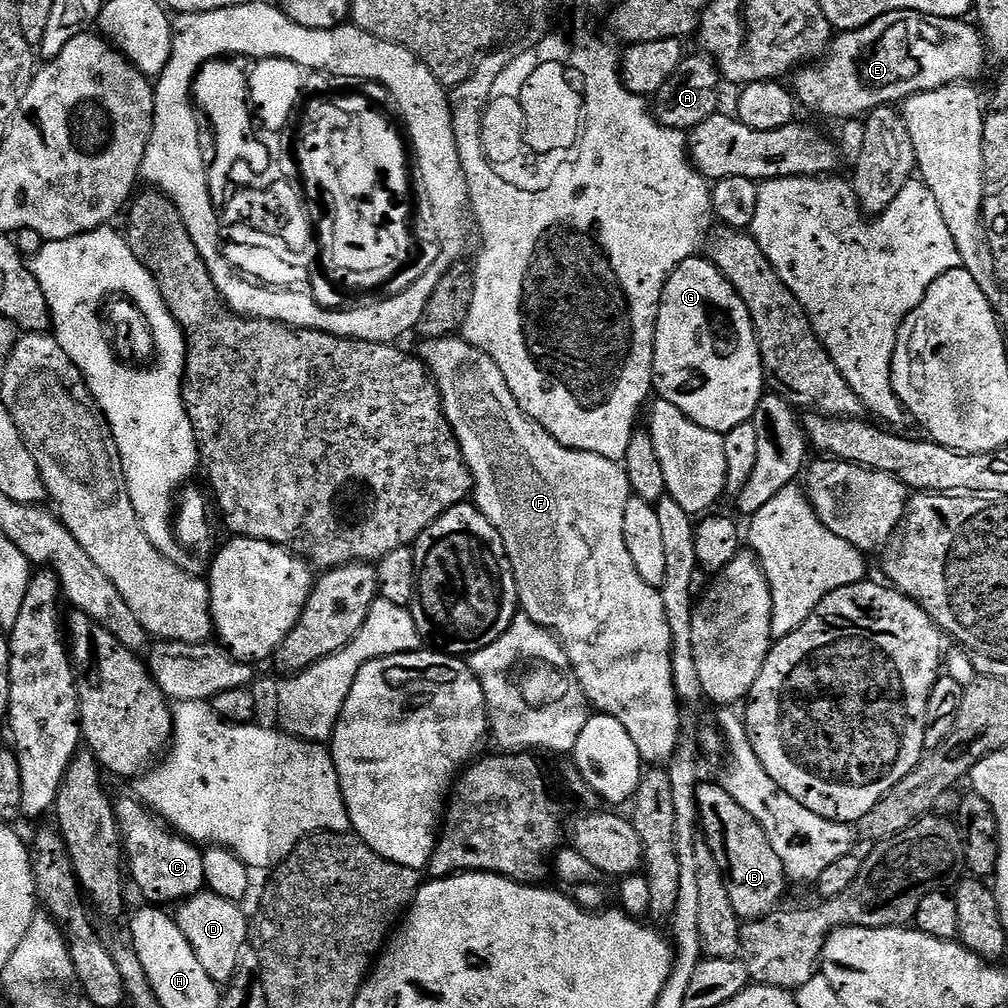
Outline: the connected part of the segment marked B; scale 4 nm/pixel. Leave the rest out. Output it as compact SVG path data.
M700 782L696 790L699 827L708 832L720 832L724 847L722 863L728 877L730 902L741 921L761 920L781 907L786 873L781 858L774 852L762 826L726 792L720 782Z

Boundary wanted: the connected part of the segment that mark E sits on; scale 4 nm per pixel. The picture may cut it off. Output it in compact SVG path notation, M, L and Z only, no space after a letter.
M921 12L882 14L882 18L855 28L853 32L839 33L823 59L811 66L801 67L791 77L791 91L795 99L796 96L800 99L801 106L812 112L821 112L824 116L860 118L875 108L899 105L919 92L938 90L961 82L979 81L979 76L984 72L984 63L989 63L990 53L979 27L975 23L967 24L968 22L964 18L938 18Z

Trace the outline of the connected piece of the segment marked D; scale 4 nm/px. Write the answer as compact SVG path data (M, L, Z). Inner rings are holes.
M205 890L183 901L174 912L176 924L182 934L186 934L190 946L194 946L194 954L198 954L198 962L202 962L206 974L210 974L210 978L214 978L214 982L221 986L232 983L240 968L240 959L250 944L248 920L240 908L243 907L237 901Z

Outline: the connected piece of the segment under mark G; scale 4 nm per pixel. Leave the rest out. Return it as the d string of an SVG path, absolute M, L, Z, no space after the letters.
M697 254L682 262L674 274L670 274L660 299L652 367L655 395L678 406L678 410L682 410L682 414L686 414L698 426L723 434L734 430L734 426L751 421L760 397L765 395L764 384L764 363L760 357L756 331L746 310L746 302L742 302L738 290L734 290L727 278L712 265L712 261L703 255Z

